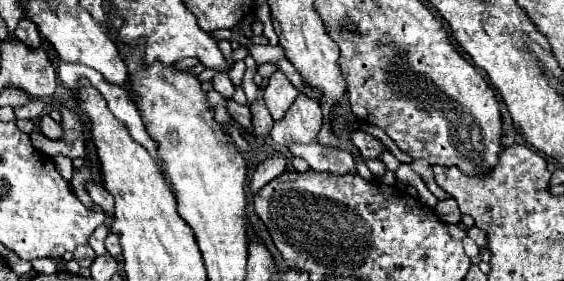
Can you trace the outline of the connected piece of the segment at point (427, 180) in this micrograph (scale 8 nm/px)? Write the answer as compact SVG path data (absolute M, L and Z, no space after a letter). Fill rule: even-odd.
M418 158L418 160L412 160L410 162L410 168L424 180L424 184L434 192L438 186L434 184L434 178L432 178L432 166L426 162L426 160L422 160L422 158Z

